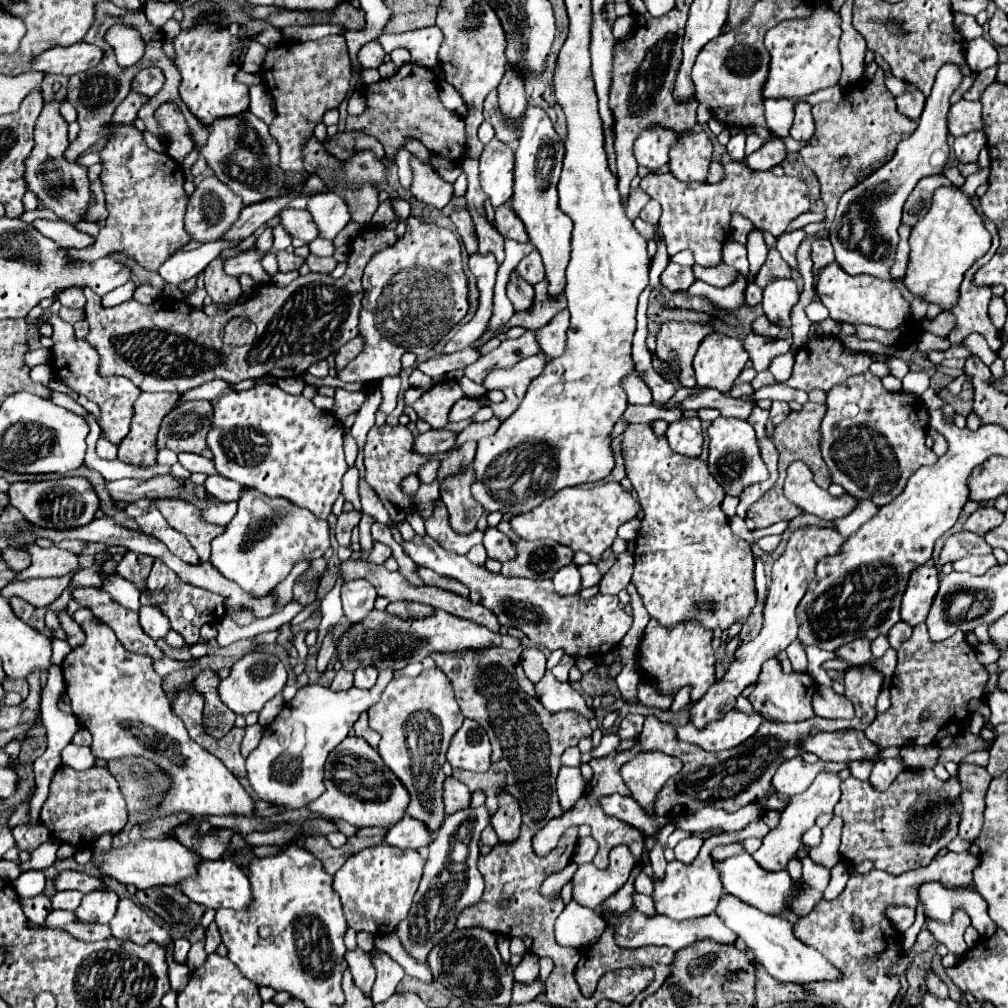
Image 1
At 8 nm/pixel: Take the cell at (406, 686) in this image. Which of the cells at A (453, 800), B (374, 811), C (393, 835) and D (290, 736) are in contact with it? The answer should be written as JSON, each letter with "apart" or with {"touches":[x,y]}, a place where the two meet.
{"A":{"touches":[441,795]},"B":{"touches":[396,776]},"C":{"touches":[421,820]},"D":{"touches":[380,695]}}

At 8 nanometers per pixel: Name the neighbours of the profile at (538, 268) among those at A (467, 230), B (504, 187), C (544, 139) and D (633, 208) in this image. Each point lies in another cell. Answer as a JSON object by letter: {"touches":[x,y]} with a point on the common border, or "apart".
{"A":"apart","B":"apart","C":{"touches":[542,261]},"D":"apart"}

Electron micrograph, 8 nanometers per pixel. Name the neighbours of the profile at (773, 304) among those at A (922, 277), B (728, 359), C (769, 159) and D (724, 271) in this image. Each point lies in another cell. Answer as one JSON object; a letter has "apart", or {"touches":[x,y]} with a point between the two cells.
{"A":"apart","B":"apart","C":"apart","D":"apart"}

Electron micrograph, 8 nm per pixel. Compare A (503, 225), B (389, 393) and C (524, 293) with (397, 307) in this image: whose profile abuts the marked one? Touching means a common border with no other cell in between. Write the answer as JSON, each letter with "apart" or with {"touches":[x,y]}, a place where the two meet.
{"A":"apart","B":{"touches":[387,376]},"C":"apart"}

